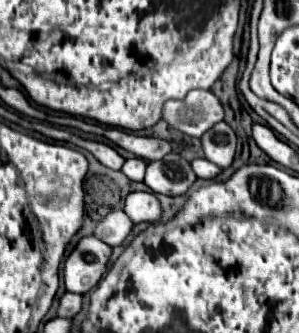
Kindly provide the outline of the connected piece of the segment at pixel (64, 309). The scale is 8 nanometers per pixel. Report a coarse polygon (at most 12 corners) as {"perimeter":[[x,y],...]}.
{"perimeter":[[64,293],[58,315],[74,317],[82,309],[82,295]]}

